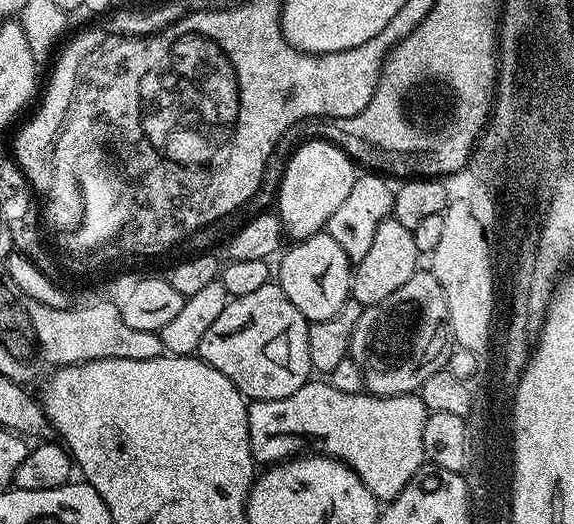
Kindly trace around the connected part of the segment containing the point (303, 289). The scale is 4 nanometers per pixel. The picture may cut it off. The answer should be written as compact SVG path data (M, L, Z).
M325 233L310 235L307 239L300 239L290 244L292 247L287 252L282 252L283 260L277 263L277 282L297 305L300 313L307 318L308 323L325 321L345 305L345 301L351 298L351 281L353 278L353 265L345 257L341 245L333 241Z

